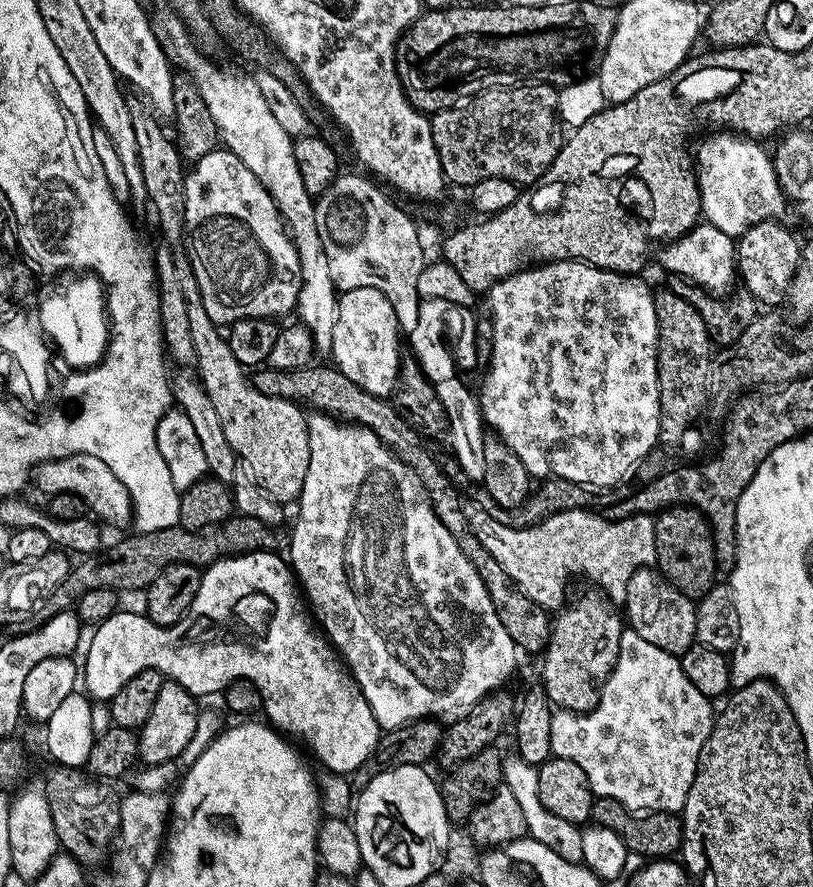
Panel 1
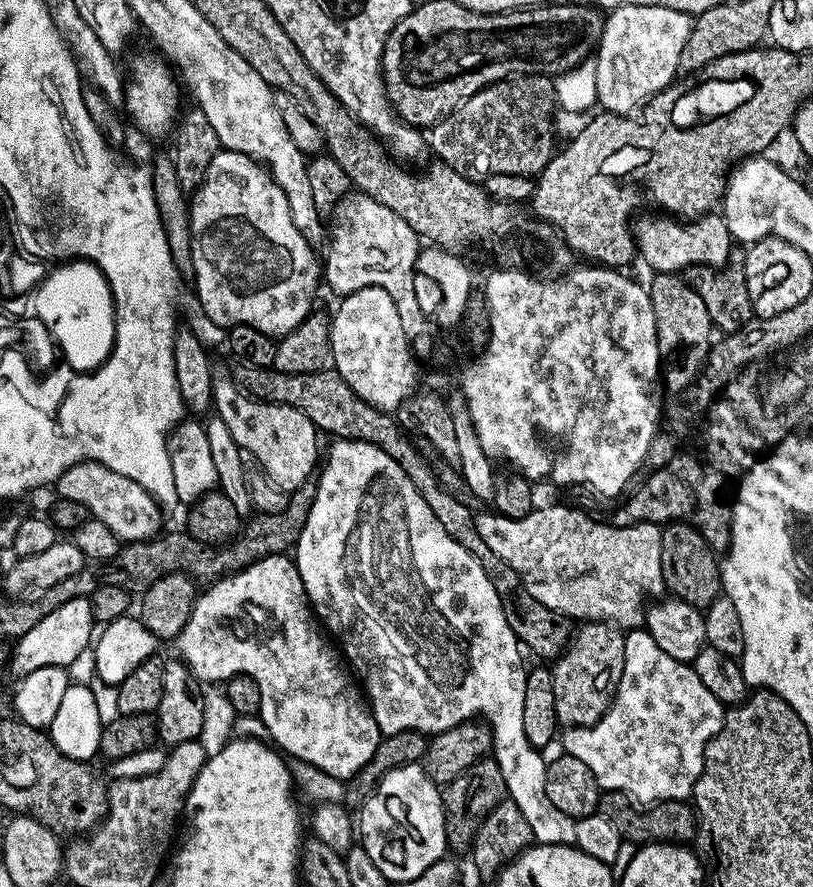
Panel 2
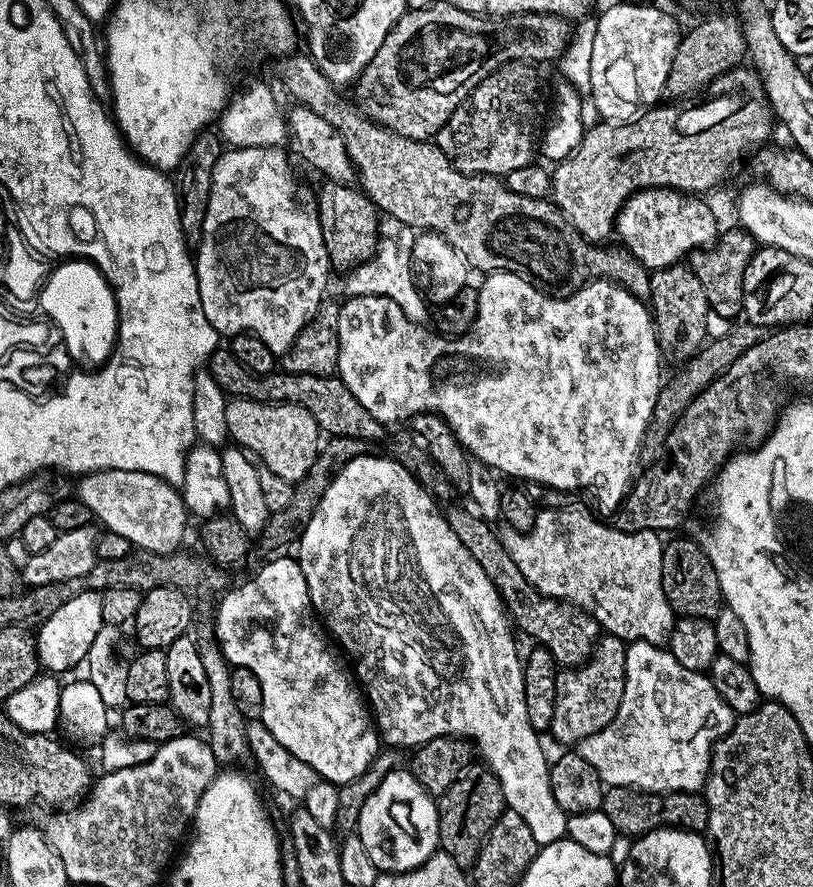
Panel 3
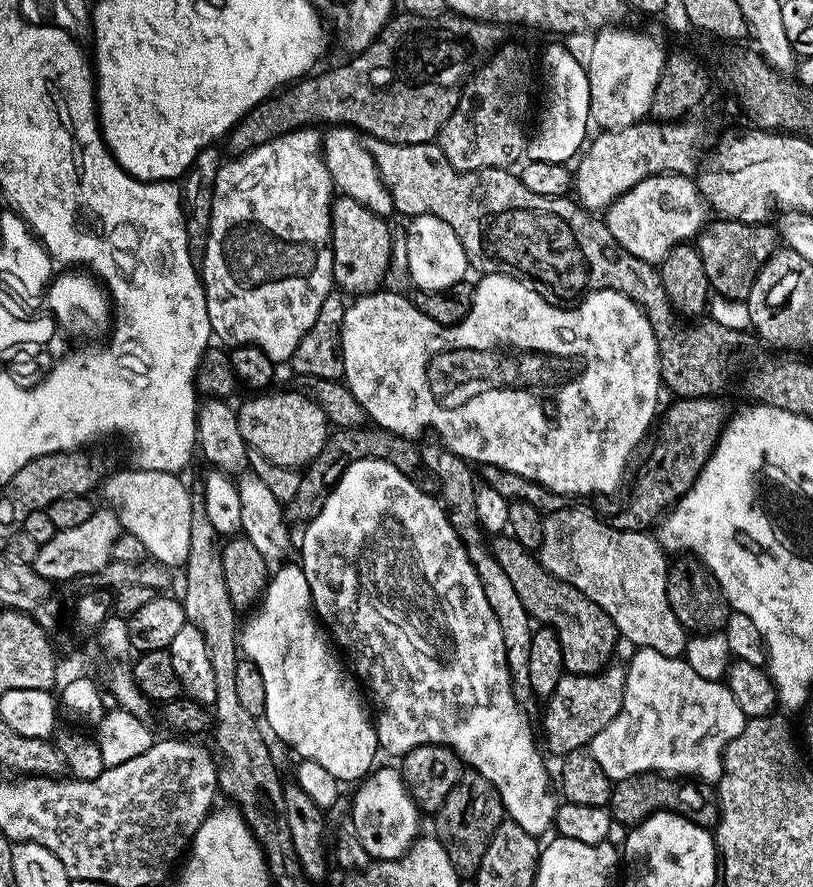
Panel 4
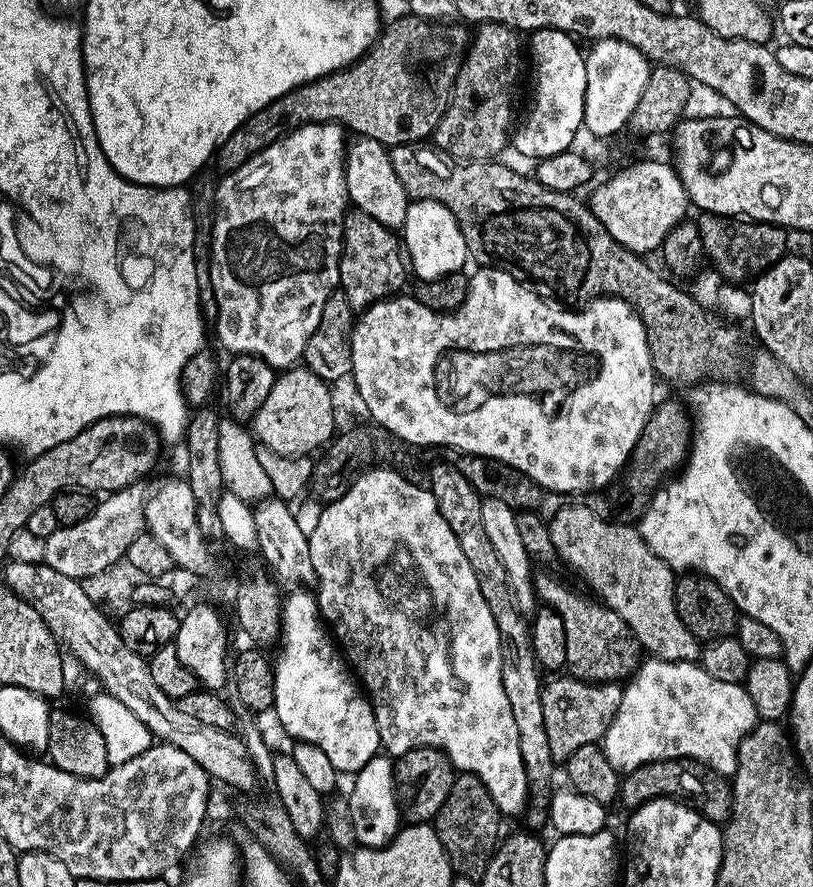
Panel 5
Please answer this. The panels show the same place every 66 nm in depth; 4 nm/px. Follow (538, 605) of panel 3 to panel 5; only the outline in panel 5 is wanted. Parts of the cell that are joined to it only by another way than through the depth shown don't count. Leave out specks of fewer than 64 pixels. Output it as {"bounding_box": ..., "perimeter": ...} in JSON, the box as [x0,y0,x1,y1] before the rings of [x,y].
{"bounding_box":[534,575,642,684],"perimeter":[[[537,575],[534,587],[537,601],[552,608],[562,618],[562,626],[566,629],[566,668],[572,671],[569,673],[575,679],[586,680],[590,684],[624,682],[640,667],[642,649],[638,638],[614,610],[591,595],[583,596],[567,588],[552,576]]]}

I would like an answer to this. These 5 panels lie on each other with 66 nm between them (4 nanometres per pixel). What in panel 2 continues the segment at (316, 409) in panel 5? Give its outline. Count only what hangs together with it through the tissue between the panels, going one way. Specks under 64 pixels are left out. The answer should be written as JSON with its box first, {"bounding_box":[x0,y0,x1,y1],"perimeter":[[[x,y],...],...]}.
{"bounding_box":[212,378,318,494],"perimeter":[[[231,378],[213,379],[212,403],[215,415],[220,416],[222,422],[226,422],[226,430],[234,434],[234,442],[238,442],[241,450],[261,464],[257,465],[276,487],[291,494],[309,483],[311,476],[308,475],[312,471],[313,475],[318,468],[318,429],[312,425],[310,418],[306,418],[306,414],[302,414],[302,410],[281,404],[263,404],[261,400],[251,399],[236,387]]]}

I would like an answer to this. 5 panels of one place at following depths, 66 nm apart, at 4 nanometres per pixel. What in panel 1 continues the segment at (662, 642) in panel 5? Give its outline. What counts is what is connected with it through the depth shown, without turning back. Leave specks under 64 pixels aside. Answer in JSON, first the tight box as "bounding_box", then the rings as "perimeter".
{"bounding_box":[467,505,656,610],"perimeter":[[[467,505],[468,525],[474,530],[474,538],[490,550],[494,562],[502,566],[502,570],[508,575],[509,581],[520,589],[526,598],[538,602],[546,610],[559,610],[565,607],[564,595],[568,592],[568,583],[572,576],[585,576],[593,580],[595,587],[613,605],[620,606],[628,599],[626,588],[630,578],[639,568],[646,568],[656,563],[656,543],[654,542],[655,519],[648,514],[633,514],[616,520],[607,520],[604,516],[595,516],[592,510],[575,508],[565,512],[556,512],[552,516],[541,520],[538,524],[532,524],[528,528],[513,528],[511,524],[498,522],[491,511],[487,512],[478,505]]]}

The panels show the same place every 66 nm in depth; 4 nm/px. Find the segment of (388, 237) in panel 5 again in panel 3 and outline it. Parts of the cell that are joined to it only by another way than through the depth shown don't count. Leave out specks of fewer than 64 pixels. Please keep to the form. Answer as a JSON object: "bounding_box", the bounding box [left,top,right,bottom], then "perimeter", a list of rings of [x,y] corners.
{"bounding_box":[314,180,380,270],"perimeter":[[[328,180],[320,188],[314,215],[320,221],[322,238],[326,246],[328,263],[333,269],[351,270],[358,264],[365,264],[376,249],[376,239],[380,237],[378,209],[369,196],[352,184],[339,184]]]}

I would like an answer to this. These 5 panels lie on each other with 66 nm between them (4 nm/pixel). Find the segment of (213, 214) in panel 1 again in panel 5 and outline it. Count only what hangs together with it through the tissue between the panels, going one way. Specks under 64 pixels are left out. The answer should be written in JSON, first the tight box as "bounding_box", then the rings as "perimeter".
{"bounding_box":[212,124,350,370],"perimeter":[[[304,124],[298,130],[276,140],[266,150],[250,158],[242,167],[227,173],[216,185],[216,203],[212,222],[212,289],[216,295],[216,336],[228,354],[241,352],[254,354],[277,370],[287,370],[303,357],[306,342],[318,321],[322,318],[322,306],[326,298],[337,291],[340,283],[340,252],[344,249],[344,217],[350,208],[348,183],[344,180],[344,157],[346,155],[346,132],[338,124]]]}

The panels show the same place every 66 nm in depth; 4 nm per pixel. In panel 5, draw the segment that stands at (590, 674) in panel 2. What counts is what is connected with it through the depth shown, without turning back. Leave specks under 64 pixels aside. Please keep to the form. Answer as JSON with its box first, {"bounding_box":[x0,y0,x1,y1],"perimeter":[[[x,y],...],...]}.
{"bounding_box":[542,678,624,762],"perimeter":[[[552,678],[542,687],[542,718],[546,718],[546,738],[550,741],[553,761],[566,762],[574,750],[600,744],[610,722],[622,706],[624,688],[616,682],[590,684],[586,680]]]}

